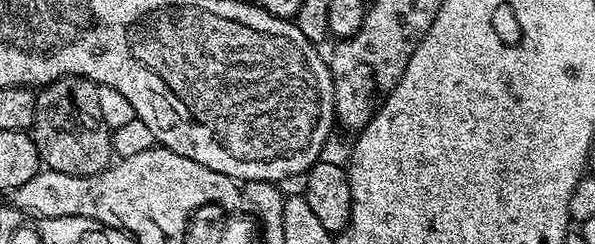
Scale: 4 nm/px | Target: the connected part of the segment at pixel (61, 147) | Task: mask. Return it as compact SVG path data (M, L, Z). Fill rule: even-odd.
M66 76L59 77L57 81L51 81L36 93L34 123L30 132L33 143L38 147L40 160L47 168L66 175L89 177L90 175L98 175L113 164L113 130L109 129L102 119L101 104L98 103L98 89L99 85L90 79Z

